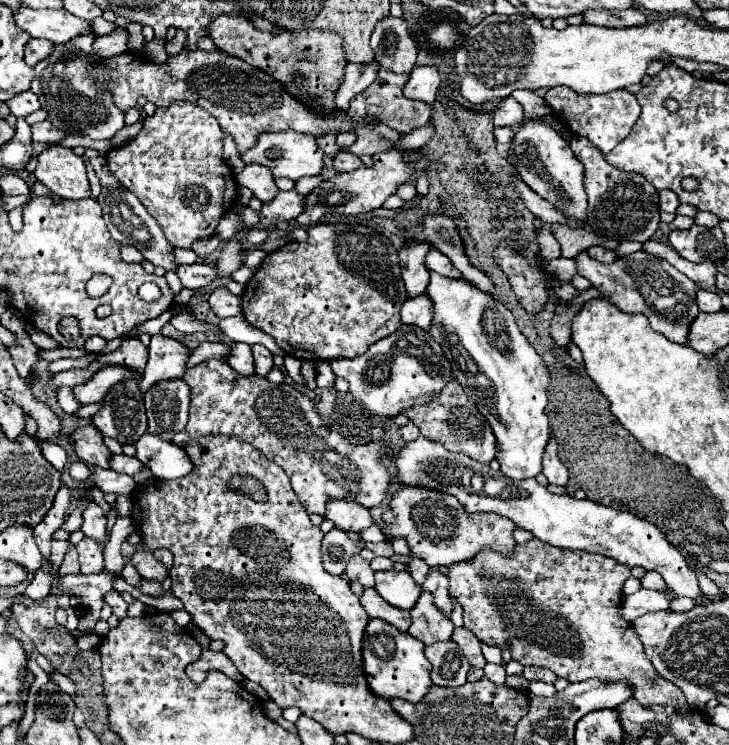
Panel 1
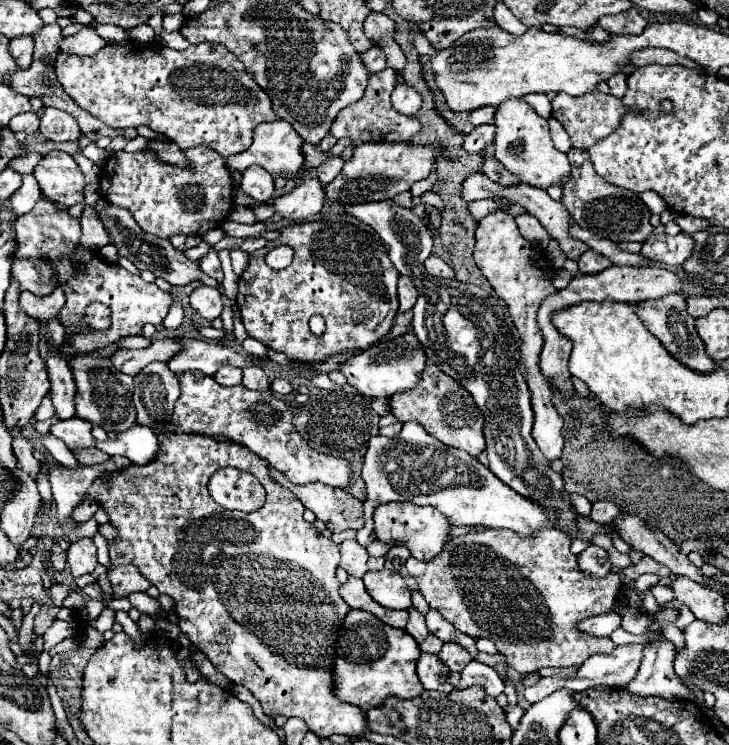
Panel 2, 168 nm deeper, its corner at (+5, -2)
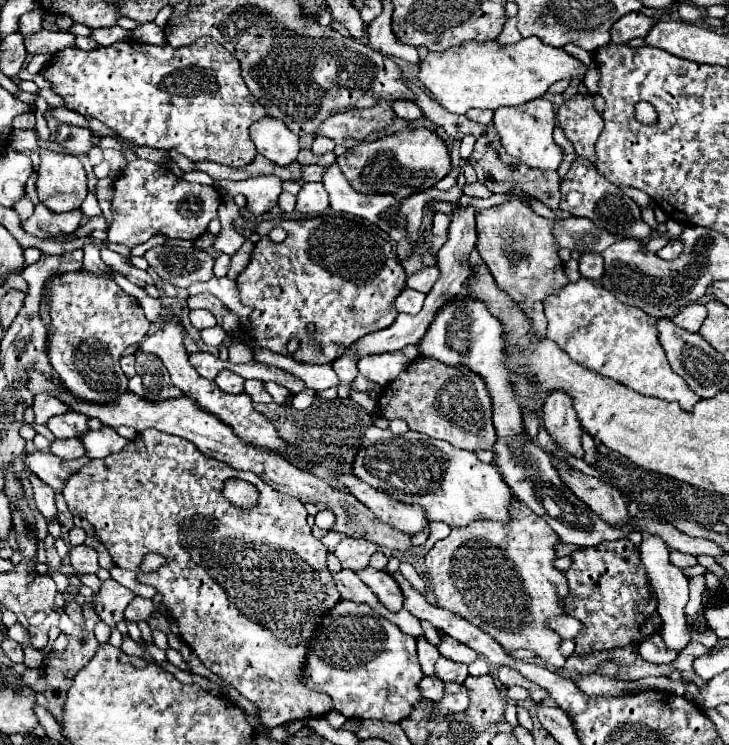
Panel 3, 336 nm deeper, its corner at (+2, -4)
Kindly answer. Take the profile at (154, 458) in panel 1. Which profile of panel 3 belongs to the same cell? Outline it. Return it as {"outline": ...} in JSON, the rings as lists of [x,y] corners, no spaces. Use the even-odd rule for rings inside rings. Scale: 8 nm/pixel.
{"outline":[[[103,426],[101,430],[93,432],[85,432],[81,436],[81,442],[85,444],[85,450],[87,450],[87,456],[89,458],[105,458],[109,454],[115,454],[115,452],[121,452],[123,448],[127,448],[131,444],[131,440],[119,436],[113,428],[109,426]]]}

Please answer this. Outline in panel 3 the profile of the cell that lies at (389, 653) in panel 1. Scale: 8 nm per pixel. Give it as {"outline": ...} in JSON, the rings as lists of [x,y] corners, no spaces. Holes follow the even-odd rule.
{"outline":[[[341,600],[317,626],[317,636],[311,642],[311,650],[305,662],[305,684],[317,692],[325,692],[333,698],[333,708],[347,718],[371,718],[383,722],[399,722],[411,714],[413,704],[421,700],[419,680],[423,678],[421,664],[417,664],[415,638],[403,634],[395,624],[385,620],[365,604]]]}

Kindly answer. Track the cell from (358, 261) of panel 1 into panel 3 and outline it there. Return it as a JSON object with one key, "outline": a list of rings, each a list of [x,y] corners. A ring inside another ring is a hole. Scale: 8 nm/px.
{"outline":[[[349,214],[319,216],[309,220],[269,220],[255,232],[283,228],[287,238],[281,244],[261,236],[255,244],[249,266],[239,274],[237,286],[241,304],[251,308],[253,332],[247,334],[257,346],[291,356],[305,364],[329,364],[361,336],[393,324],[397,318],[395,298],[405,288],[405,272],[393,254],[387,232],[379,226]],[[307,324],[315,324],[315,336],[307,336]],[[297,338],[299,348],[289,354],[289,340]]]}

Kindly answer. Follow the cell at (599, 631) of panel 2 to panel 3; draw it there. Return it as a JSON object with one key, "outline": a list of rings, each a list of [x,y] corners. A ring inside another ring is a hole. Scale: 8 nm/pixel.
{"outline":[[[557,616],[549,620],[549,628],[553,628],[561,638],[575,638],[583,630],[583,624],[573,616]]]}

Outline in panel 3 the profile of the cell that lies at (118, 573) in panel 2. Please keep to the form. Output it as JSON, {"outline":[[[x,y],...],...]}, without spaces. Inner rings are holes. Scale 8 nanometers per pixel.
{"outline":[[[109,578],[103,582],[101,590],[95,596],[95,610],[99,612],[103,622],[115,628],[115,624],[123,620],[123,612],[133,598],[135,598],[135,592],[121,586],[117,580]]]}

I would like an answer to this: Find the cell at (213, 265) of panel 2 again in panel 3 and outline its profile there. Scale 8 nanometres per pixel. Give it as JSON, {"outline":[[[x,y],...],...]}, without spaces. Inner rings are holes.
{"outline":[[[219,254],[217,258],[215,258],[215,266],[213,266],[213,274],[217,276],[217,278],[223,278],[225,274],[227,274],[227,270],[229,270],[229,256],[227,254]]]}

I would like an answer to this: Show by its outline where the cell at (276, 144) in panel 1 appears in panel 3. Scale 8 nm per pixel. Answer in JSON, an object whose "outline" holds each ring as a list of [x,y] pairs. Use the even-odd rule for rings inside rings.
{"outline":[[[265,116],[249,128],[249,134],[257,146],[257,152],[277,166],[289,166],[297,160],[297,154],[301,150],[299,136],[289,132],[289,128],[281,124],[281,120]]]}

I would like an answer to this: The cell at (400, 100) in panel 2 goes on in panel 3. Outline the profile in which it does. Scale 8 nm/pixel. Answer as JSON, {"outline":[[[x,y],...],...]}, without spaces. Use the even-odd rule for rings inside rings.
{"outline":[[[395,100],[391,106],[393,106],[393,110],[395,110],[395,114],[399,118],[405,118],[409,122],[417,120],[421,116],[421,110],[419,110],[419,106],[413,100]]]}

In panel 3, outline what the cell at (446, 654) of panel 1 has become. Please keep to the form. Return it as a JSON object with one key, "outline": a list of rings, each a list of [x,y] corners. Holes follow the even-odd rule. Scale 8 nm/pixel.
{"outline":[[[423,676],[423,680],[419,682],[421,694],[423,698],[431,700],[431,702],[439,702],[445,696],[445,684],[443,680],[437,680],[437,676]]]}

